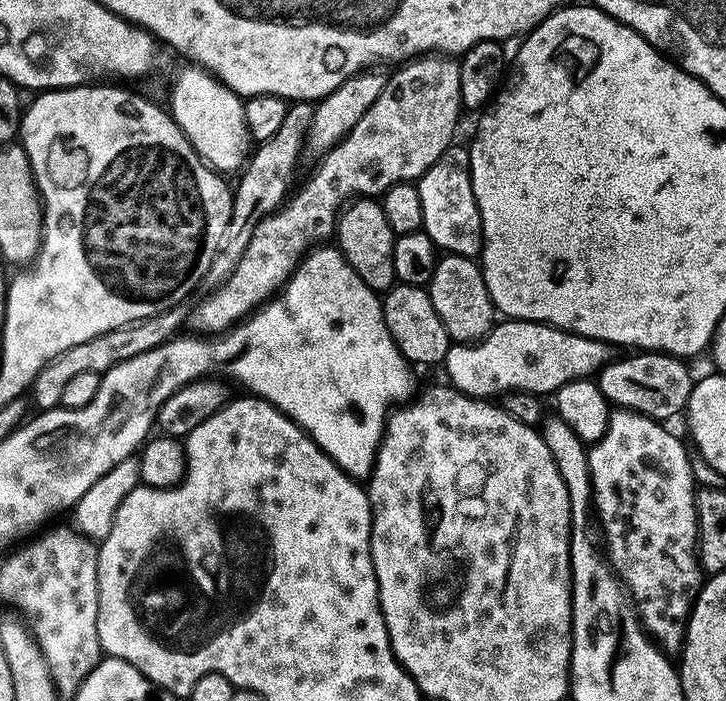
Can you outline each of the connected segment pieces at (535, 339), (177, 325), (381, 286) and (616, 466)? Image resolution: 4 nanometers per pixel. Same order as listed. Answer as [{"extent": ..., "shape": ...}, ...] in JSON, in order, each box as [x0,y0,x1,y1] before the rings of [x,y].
[{"extent":[446,319,614,401],"shape":[[[505,319],[497,323],[492,332],[480,343],[456,344],[448,352],[446,369],[451,387],[475,400],[491,401],[492,396],[503,398],[510,392],[529,392],[531,396],[551,397],[575,380],[586,380],[604,371],[614,359],[613,345],[591,340],[573,332],[563,332],[548,324],[534,324],[531,320]]]},{"extent":[32,305,192,411],"shape":[[[176,305],[162,315],[152,316],[150,319],[140,321],[129,328],[119,328],[116,331],[111,331],[110,334],[100,335],[88,343],[83,343],[82,346],[76,346],[72,350],[68,350],[66,354],[52,360],[40,371],[32,387],[33,405],[36,404],[39,411],[55,411],[61,405],[66,383],[70,382],[71,379],[78,378],[80,374],[90,373],[98,373],[103,376],[114,366],[121,365],[122,362],[129,361],[130,358],[140,357],[144,353],[160,348],[161,345],[168,343],[179,335],[182,330],[180,328],[189,323],[191,313],[192,310],[189,305]]]},{"extent":[336,198,398,291],"shape":[[[360,198],[349,203],[340,214],[336,244],[352,269],[371,289],[389,291],[397,281],[394,270],[394,246],[398,235],[391,228],[383,205],[374,198]]]},{"extent":[589,410,706,658],"shape":[[[627,410],[613,411],[612,421],[606,435],[600,439],[599,444],[589,451],[590,474],[592,475],[592,503],[594,505],[594,516],[602,529],[602,540],[606,545],[606,559],[612,565],[620,581],[628,589],[633,601],[638,605],[640,619],[644,621],[644,629],[648,635],[664,649],[669,657],[676,658],[684,651],[684,638],[688,635],[688,619],[691,617],[692,609],[696,606],[701,588],[706,583],[706,573],[700,567],[700,523],[698,522],[698,510],[696,509],[696,498],[698,485],[696,474],[692,470],[693,457],[688,456],[684,444],[671,432],[671,427],[665,426],[659,420],[651,420],[649,416],[643,416],[637,412]]]}]

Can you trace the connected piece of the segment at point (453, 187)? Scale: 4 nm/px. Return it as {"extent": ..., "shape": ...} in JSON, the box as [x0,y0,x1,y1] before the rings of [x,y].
{"extent":[418,147,484,261],"shape":[[[460,147],[448,148],[418,182],[424,219],[422,231],[439,251],[441,248],[441,253],[475,261],[484,255],[484,227],[478,198],[474,198],[472,154],[467,147]]]}

